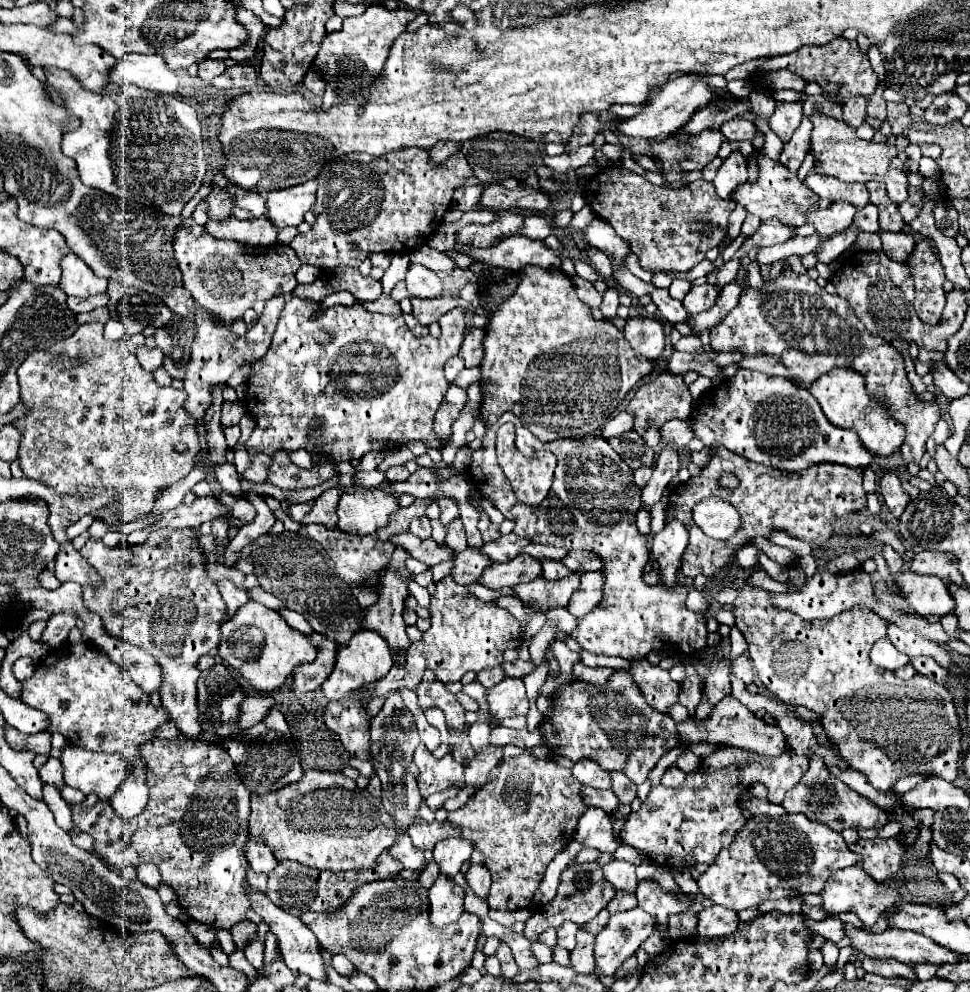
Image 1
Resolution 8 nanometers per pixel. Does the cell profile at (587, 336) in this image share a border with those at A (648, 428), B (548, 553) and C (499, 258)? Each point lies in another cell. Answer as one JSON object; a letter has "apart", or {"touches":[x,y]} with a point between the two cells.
{"A":{"touches":[640,382]},"B":"apart","C":{"touches":[535,266]}}

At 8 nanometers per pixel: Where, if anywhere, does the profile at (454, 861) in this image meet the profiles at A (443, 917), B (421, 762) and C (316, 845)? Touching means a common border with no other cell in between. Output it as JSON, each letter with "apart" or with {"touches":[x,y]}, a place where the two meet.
{"A":{"touches":[446,875]},"B":"apart","C":"apart"}

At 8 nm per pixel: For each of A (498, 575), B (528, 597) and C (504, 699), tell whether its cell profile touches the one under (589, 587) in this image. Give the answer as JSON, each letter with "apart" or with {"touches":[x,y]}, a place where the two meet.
{"A":"apart","B":{"touches":[575,589]},"C":"apart"}

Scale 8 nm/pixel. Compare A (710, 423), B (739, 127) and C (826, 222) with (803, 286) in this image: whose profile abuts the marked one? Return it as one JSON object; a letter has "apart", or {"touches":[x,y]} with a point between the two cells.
{"A":{"touches":[799,384]},"B":"apart","C":"apart"}

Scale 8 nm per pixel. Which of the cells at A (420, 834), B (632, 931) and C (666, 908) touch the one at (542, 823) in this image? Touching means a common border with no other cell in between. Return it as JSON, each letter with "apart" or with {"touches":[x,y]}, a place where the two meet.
{"A":{"touches":[454,827]},"B":"apart","C":"apart"}

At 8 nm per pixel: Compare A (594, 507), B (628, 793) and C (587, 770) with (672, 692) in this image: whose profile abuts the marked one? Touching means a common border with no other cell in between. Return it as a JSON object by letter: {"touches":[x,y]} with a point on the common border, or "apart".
{"A":{"touches":[637,658]},"B":"apart","C":"apart"}

